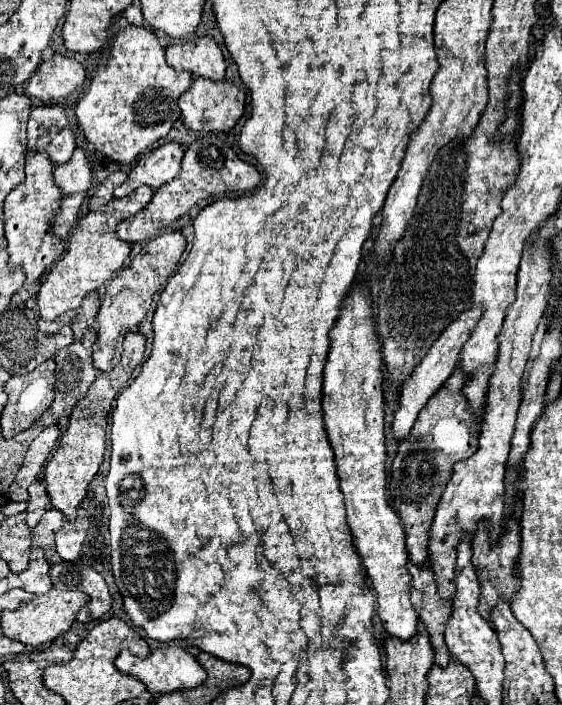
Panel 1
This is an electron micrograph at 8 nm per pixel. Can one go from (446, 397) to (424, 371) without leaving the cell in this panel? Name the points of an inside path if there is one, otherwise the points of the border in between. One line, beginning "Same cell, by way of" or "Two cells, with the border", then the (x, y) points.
Two cells, with the border (408, 436), (421, 410), (427, 405), (429, 398), (432, 398), (433, 394), (437, 393), (437, 390), (445, 384), (449, 376), (453, 374), (459, 365)

